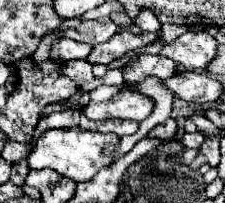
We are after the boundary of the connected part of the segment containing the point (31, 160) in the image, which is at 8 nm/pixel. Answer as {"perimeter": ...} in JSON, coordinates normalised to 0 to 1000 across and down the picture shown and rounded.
{"perimeter":[[[307,626],[307,635],[218,635],[200,645],[156,734],[138,744],[138,764],[120,773],[120,803],[138,833],[236,833],[253,852],[271,852],[280,872],[351,901],[351,892],[396,892],[449,823],[484,813],[502,783],[458,764],[458,714],[467,704],[520,704],[529,675],[502,655],[422,655],[422,645],[387,645],[360,626]]]}

